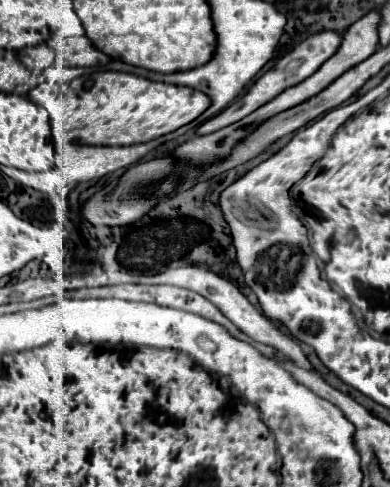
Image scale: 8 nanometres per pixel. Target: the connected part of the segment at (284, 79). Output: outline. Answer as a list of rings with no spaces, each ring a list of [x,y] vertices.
[[[330,30],[306,38],[306,40],[300,42],[294,50],[290,50],[286,56],[282,56],[280,60],[276,60],[276,64],[274,64],[264,76],[260,76],[260,78],[250,86],[250,90],[248,90],[242,98],[238,98],[236,102],[232,102],[228,108],[224,108],[224,110],[222,110],[220,114],[216,114],[214,118],[206,120],[206,122],[196,130],[196,134],[202,136],[202,134],[212,134],[212,132],[216,132],[216,130],[220,130],[220,128],[226,128],[226,126],[238,122],[240,118],[248,116],[250,112],[254,112],[254,110],[260,108],[262,104],[266,104],[266,102],[270,102],[272,98],[276,98],[276,96],[278,96],[280,92],[284,92],[286,88],[300,84],[304,78],[312,76],[312,74],[314,74],[314,72],[316,72],[316,70],[318,70],[330,56],[336,54],[340,42],[342,42],[340,36],[338,36],[336,32],[330,32]]]

